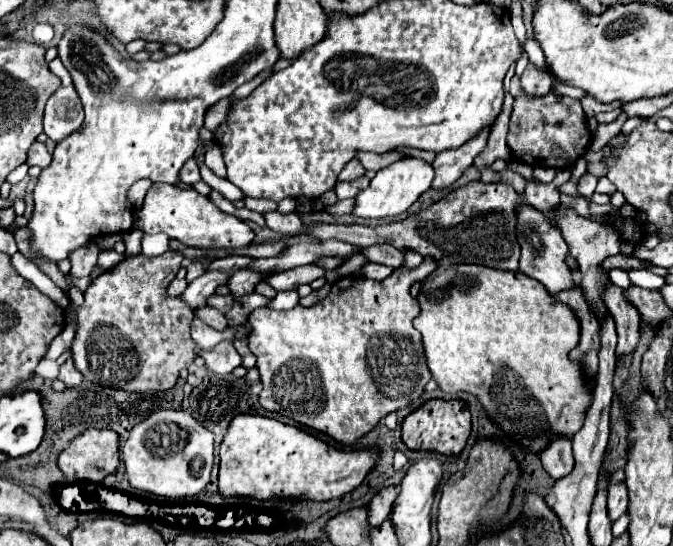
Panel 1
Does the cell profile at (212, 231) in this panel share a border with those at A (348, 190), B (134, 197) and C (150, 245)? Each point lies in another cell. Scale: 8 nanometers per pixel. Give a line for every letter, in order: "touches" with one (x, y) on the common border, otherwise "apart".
A: apart
B: touches (144, 197)
C: touches (158, 233)

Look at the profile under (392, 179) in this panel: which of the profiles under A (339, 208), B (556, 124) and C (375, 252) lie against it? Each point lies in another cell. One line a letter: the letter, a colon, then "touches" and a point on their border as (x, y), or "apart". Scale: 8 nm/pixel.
A: touches (354, 205)
B: apart
C: apart

